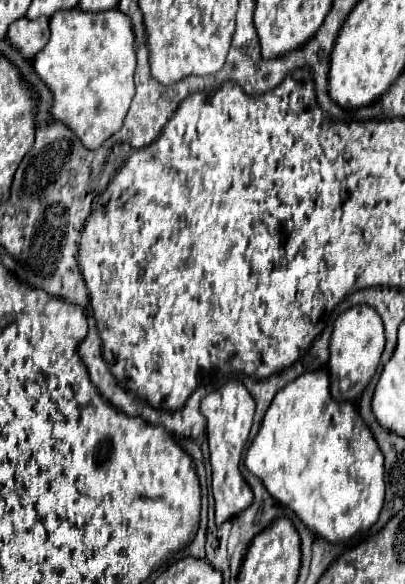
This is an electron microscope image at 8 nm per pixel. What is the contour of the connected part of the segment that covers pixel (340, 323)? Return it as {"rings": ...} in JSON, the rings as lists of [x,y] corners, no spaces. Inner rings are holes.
{"rings":[[[355,305],[339,315],[331,335],[331,357],[329,357],[329,377],[331,377],[331,395],[337,401],[357,401],[363,389],[373,379],[381,353],[385,347],[383,321],[375,309],[369,305]]]}

